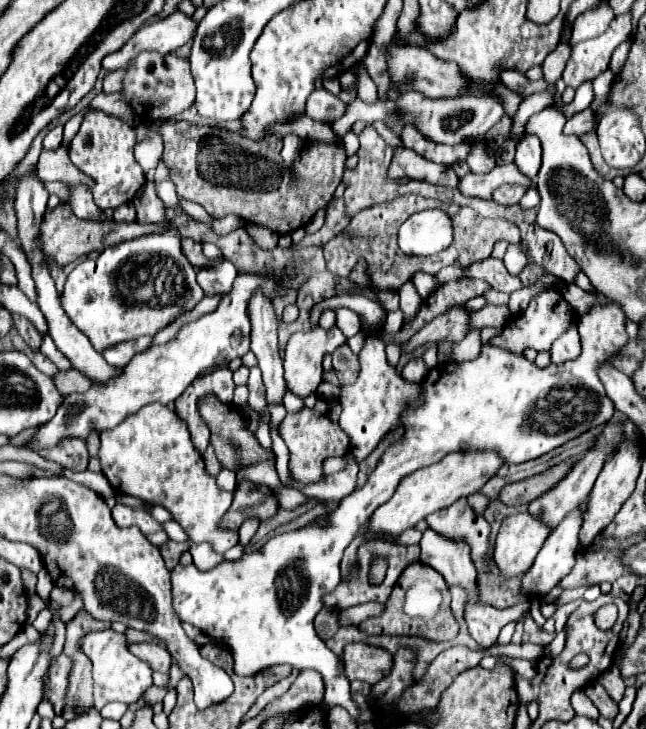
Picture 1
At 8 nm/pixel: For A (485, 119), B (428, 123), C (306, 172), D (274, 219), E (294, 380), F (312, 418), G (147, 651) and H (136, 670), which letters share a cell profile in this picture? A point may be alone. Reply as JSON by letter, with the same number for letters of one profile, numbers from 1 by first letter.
{"A":1,"B":1,"C":2,"D":2,"E":3,"F":4,"G":5,"H":6}

